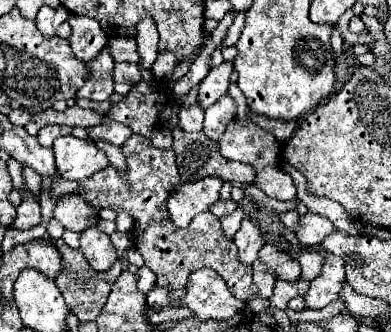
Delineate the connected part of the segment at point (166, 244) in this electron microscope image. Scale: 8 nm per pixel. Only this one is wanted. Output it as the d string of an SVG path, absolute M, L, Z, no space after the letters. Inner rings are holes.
M132 134L122 152L128 162L128 178L122 180L120 172L114 166L100 170L92 178L84 180L76 194L84 198L94 208L112 208L112 210L126 210L134 218L134 242L140 254L144 256L144 264L156 272L160 286L182 288L188 280L188 274L200 268L216 270L228 284L230 292L240 300L254 296L252 290L252 268L244 266L236 256L236 244L224 236L220 228L220 220L210 211L197 215L192 224L182 230L176 228L168 216L166 202L176 190L176 184L182 182L178 166L176 166L176 152L174 150L160 150L152 146L152 142L140 134Z

